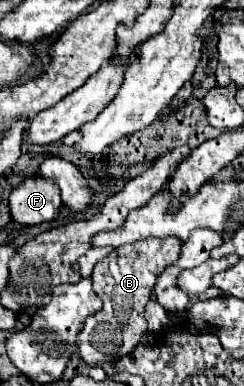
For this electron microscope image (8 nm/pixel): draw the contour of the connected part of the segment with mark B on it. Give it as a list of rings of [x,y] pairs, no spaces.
[[[174,236],[166,238],[146,238],[134,244],[114,248],[102,262],[96,264],[92,272],[94,292],[104,300],[102,310],[86,318],[86,324],[76,340],[76,354],[86,366],[98,366],[105,362],[117,361],[127,355],[140,340],[140,334],[146,330],[144,306],[150,300],[152,288],[156,284],[158,270],[174,264],[182,252],[182,242]]]

